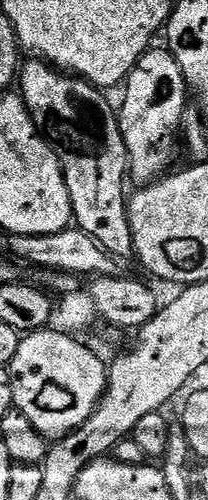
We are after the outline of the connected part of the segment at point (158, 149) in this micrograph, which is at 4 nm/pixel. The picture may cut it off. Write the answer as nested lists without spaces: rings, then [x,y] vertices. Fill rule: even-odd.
[[[149,48],[148,52],[138,59],[138,63],[128,74],[128,80],[122,86],[124,102],[118,105],[120,130],[128,152],[130,177],[131,180],[140,181],[136,183],[151,183],[165,176],[173,168],[172,156],[176,153],[176,136],[180,133],[180,120],[184,117],[184,108],[187,107],[188,101],[190,105],[188,85],[184,81],[182,67],[178,67],[178,59],[174,59],[174,55],[169,53],[167,48],[156,48]]]

